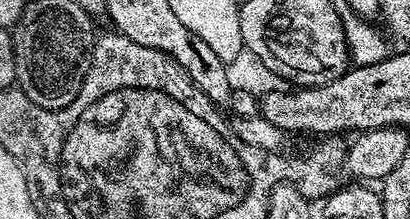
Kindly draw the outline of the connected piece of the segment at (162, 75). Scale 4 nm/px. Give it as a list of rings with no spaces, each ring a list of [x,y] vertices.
[[[109,32],[95,41],[90,52],[90,67],[87,75],[94,74],[94,70],[102,70],[99,80],[108,80],[108,88],[144,88],[164,92],[164,96],[172,96],[176,104],[184,104],[192,116],[204,120],[204,124],[213,130],[225,131],[228,126],[228,118],[214,107],[214,102],[205,94],[203,87],[195,82],[193,76],[188,73],[175,58],[170,58],[162,50],[148,48],[144,44],[134,44],[123,34]]]

